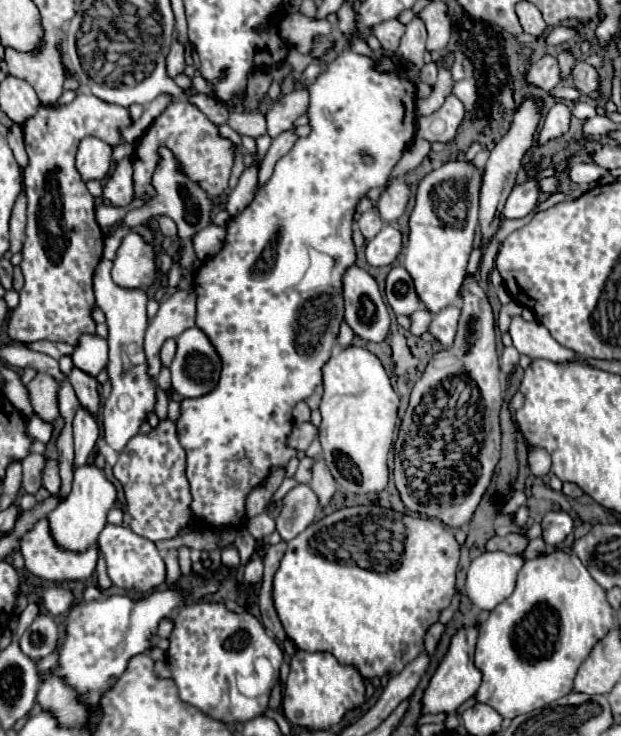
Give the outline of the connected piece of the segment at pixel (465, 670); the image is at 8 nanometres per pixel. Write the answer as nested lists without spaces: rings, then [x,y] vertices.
[[[478,625],[472,627],[462,627],[456,631],[456,635],[450,641],[450,649],[440,661],[436,673],[430,679],[430,685],[424,693],[424,711],[422,713],[452,713],[456,711],[464,701],[474,697],[474,693],[480,687],[482,673],[474,665],[474,649],[476,649],[476,639],[478,639]]]

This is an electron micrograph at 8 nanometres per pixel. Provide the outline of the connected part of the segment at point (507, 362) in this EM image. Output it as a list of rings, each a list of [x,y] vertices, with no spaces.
[[[506,347],[500,355],[500,371],[502,375],[510,375],[514,371],[514,365],[518,363],[518,351],[514,347]]]

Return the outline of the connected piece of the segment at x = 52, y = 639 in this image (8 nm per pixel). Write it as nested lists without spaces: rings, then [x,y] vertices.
[[[42,613],[34,619],[34,623],[26,629],[26,633],[20,639],[20,649],[34,661],[40,657],[50,655],[56,649],[58,643],[58,625],[56,621]]]

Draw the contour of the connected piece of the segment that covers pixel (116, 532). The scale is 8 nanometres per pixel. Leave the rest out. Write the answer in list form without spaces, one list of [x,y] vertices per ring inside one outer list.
[[[108,523],[98,537],[98,547],[104,555],[104,561],[108,567],[108,577],[116,587],[132,589],[132,591],[150,591],[152,587],[158,587],[160,583],[166,581],[166,567],[164,567],[164,561],[156,549],[156,545],[152,541],[136,535],[130,527]]]

